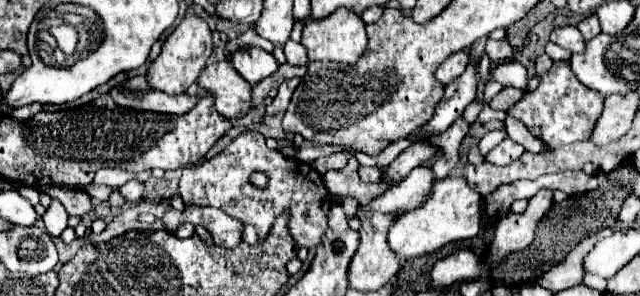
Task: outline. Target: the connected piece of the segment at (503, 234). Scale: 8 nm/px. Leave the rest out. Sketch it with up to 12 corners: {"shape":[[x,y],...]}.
{"shape":[[542,189],[524,213],[500,217],[490,245],[488,271],[508,253],[532,243],[552,193]]}

